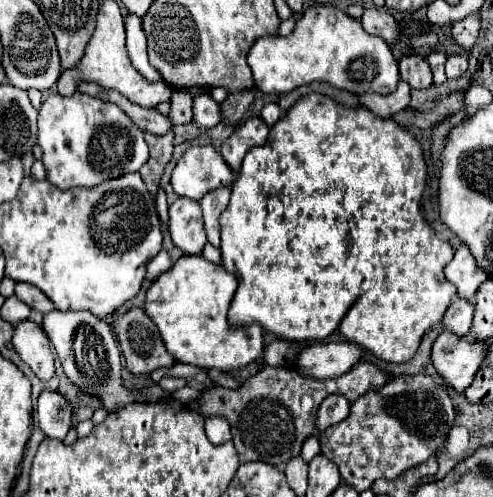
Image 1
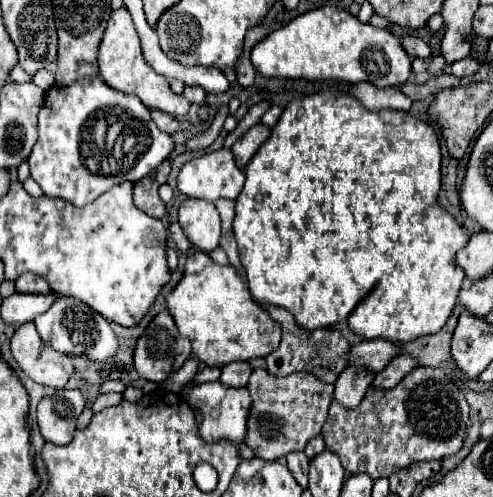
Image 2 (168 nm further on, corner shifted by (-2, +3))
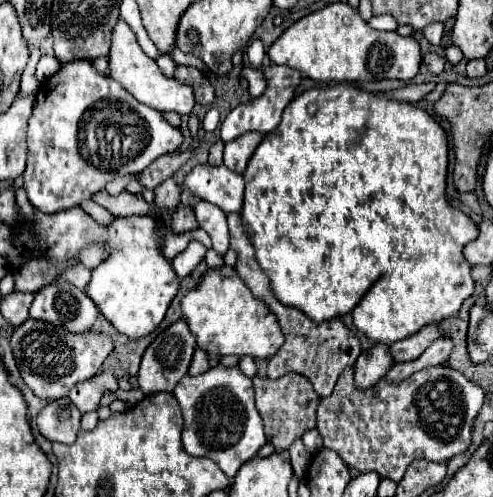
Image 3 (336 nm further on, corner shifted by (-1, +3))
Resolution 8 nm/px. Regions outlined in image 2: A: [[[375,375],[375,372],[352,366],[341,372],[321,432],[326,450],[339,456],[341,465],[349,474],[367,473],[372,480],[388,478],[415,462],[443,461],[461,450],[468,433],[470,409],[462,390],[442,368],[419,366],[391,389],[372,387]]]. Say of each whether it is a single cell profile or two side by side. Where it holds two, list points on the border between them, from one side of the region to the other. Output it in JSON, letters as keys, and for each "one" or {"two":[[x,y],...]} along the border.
{"A":{"two":[[371,387],[354,407],[344,407],[333,399]]}}

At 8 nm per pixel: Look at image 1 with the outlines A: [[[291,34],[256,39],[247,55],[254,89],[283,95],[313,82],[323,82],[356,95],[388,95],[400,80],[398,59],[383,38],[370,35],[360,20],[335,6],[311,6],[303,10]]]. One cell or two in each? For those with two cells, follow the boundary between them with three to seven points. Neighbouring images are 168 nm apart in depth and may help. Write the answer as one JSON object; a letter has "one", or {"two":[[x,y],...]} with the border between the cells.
{"A":"one"}

